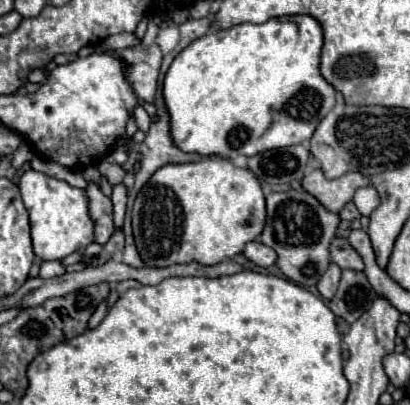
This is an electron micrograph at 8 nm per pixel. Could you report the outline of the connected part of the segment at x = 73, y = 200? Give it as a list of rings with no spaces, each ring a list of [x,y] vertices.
[[[27,170],[19,180],[23,204],[27,208],[35,256],[41,260],[61,260],[73,252],[81,252],[93,242],[93,220],[89,218],[89,202],[85,190],[71,188],[41,172]]]

